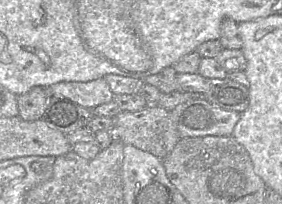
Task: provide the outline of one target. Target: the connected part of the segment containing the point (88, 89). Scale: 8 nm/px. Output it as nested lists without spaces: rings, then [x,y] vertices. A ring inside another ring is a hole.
[[[103,77],[86,82],[58,82],[45,89],[48,95],[48,105],[52,95],[70,98],[88,109],[93,109],[114,99],[114,93]]]

